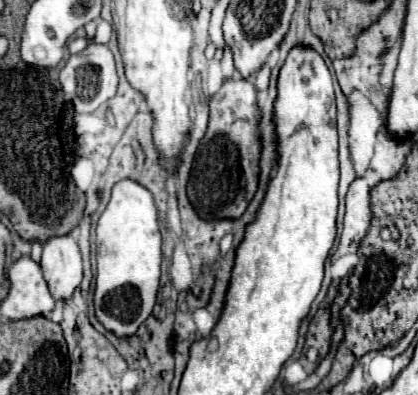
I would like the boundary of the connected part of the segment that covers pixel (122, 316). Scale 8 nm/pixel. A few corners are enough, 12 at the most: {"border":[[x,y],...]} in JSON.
{"border":[[117,181],[97,223],[95,315],[151,315],[161,267],[147,187]]}

